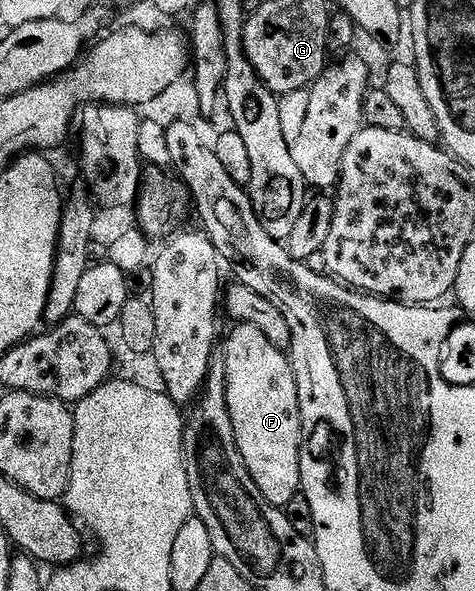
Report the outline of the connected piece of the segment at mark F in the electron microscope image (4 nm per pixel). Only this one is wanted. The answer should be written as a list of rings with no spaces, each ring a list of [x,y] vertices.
[[[246,323],[234,326],[235,330],[227,337],[227,406],[233,419],[233,431],[237,439],[237,447],[241,451],[241,459],[253,479],[257,483],[257,491],[265,495],[270,505],[286,507],[295,497],[300,496],[301,463],[299,453],[302,451],[302,419],[299,414],[299,396],[295,372],[288,354],[284,350],[273,347],[269,339],[265,339],[265,331],[257,331],[257,327]]]

